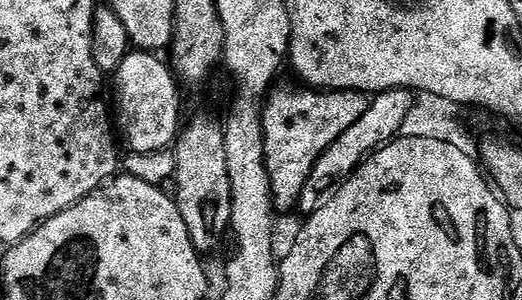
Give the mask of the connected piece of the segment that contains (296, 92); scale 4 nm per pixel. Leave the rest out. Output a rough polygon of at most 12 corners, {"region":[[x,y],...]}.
{"region":[[275,87],[262,109],[279,213],[370,105],[347,88]]}

